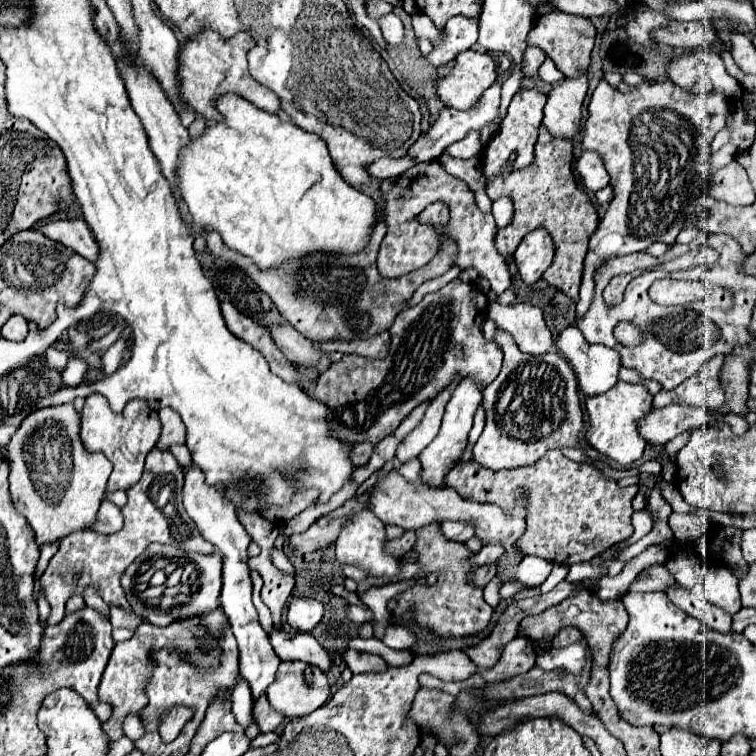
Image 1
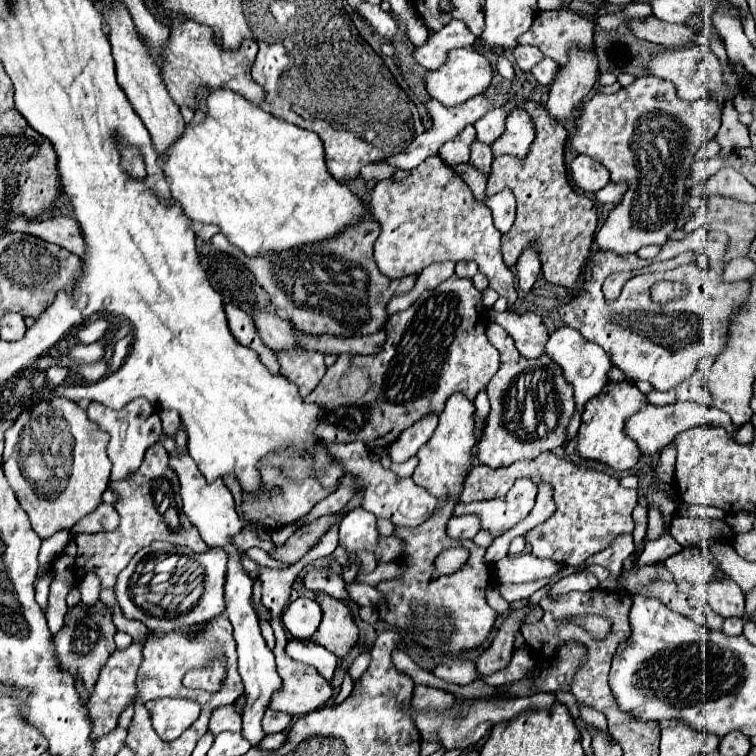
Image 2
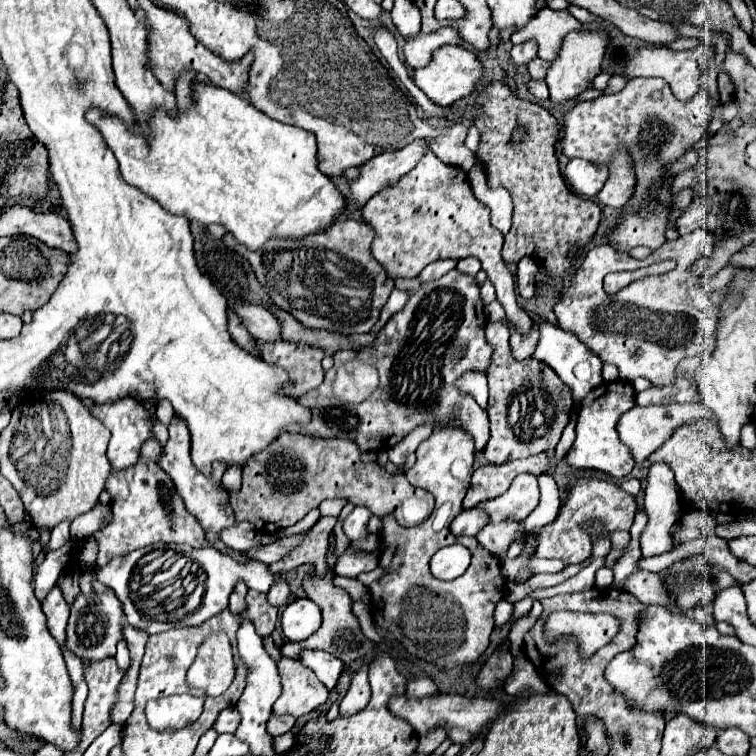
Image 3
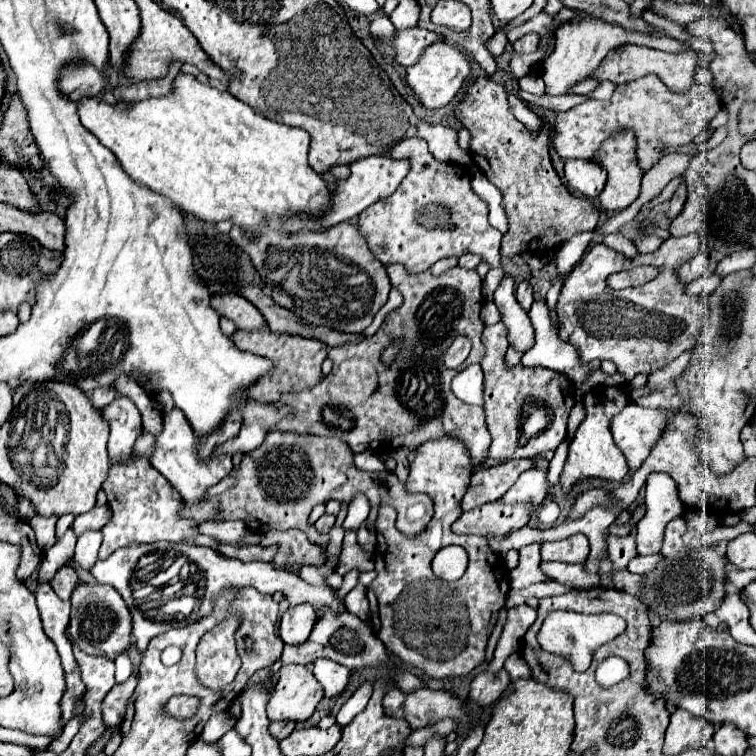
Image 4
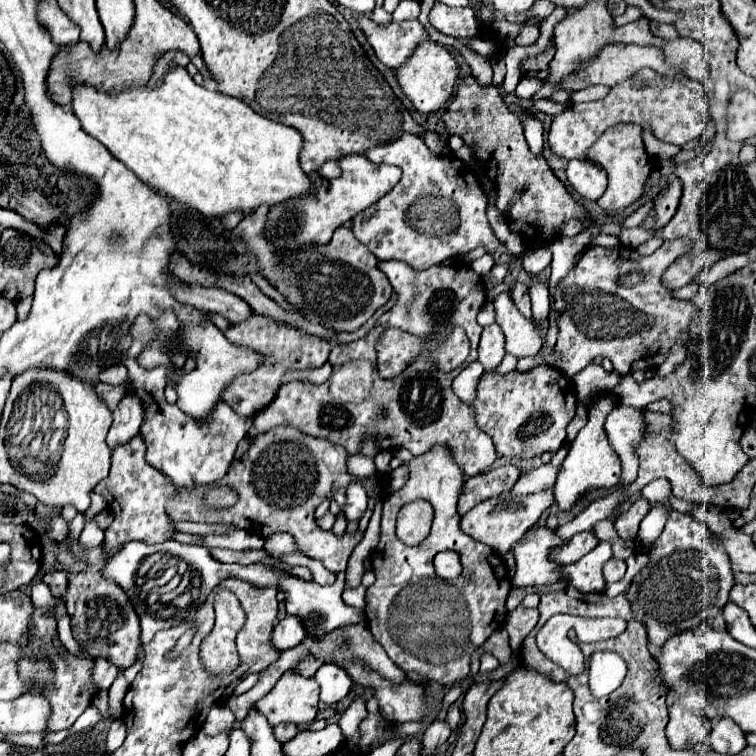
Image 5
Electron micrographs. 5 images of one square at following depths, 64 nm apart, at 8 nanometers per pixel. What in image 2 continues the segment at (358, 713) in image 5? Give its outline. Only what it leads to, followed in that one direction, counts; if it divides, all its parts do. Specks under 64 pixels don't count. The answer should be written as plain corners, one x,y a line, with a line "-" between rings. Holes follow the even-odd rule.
363,651
356,658
354,658
354,662
352,662
352,666
350,666
350,676
352,676
352,682
356,682
366,670
368,670
368,666
370,666
370,660
372,660
372,656
370,656
369,651

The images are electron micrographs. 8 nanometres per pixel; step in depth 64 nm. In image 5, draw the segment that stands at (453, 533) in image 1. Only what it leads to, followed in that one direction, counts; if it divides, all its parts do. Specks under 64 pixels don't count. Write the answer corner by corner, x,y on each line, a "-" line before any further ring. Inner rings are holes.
552,490
540,492
534,496
512,496
510,492
504,492
504,496
494,496
492,500
484,500
484,504
478,504
470,512
462,516
462,532
488,544
492,550
506,554
510,546
520,540
520,536
532,528
542,514
548,512
550,504
554,502

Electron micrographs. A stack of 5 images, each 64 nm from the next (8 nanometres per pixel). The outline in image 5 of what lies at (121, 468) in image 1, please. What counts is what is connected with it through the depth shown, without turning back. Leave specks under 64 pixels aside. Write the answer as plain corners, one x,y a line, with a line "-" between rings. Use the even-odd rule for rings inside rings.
124,396
116,410
112,410
112,428
108,432
108,446
110,450
124,446
140,432
142,424
142,404
136,396

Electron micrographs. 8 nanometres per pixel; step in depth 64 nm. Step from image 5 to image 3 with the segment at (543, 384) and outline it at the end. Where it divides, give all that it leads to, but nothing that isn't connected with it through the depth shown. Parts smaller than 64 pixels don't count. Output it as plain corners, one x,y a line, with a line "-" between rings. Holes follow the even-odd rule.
490,322
486,328
486,340
492,344
492,368
488,370
488,418
490,418
490,440
484,448
484,458
490,464
504,464
516,458
530,458
540,452
554,450
564,426
570,420
572,412
572,390
556,376
556,372
540,360
516,360
508,344
510,332
500,322
-
518,400
516,422
508,418
510,406

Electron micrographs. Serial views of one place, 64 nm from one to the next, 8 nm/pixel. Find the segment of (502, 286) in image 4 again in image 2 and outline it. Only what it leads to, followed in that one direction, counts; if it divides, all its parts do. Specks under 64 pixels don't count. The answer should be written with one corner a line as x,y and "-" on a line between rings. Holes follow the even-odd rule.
440,156
428,158
428,160
424,160
424,164
412,168
412,170
398,170
392,178
378,182
376,188
372,190
370,212
382,226
380,238
376,240
376,248
374,248
374,260
384,276
404,278
404,276
422,272
426,266
430,266
434,262
444,262
444,260
470,262
472,260
478,264
480,272
484,276
488,276
492,290
496,290
500,296
506,296
510,306
518,298
516,290
514,290
514,274
504,264
502,254
500,254
500,236
502,234
492,222
490,208
486,208
474,200
468,184
462,178
458,178
450,170
450,166
446,166
440,160

